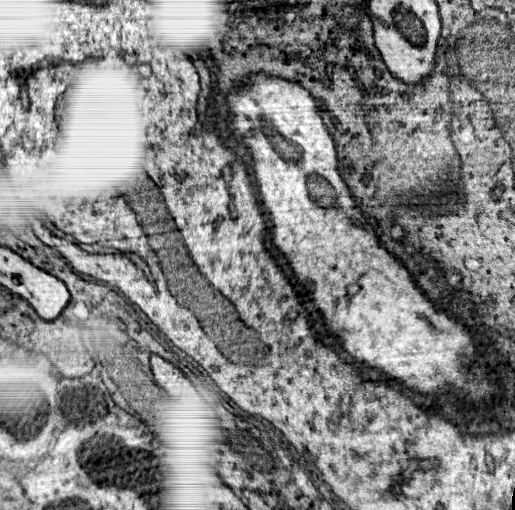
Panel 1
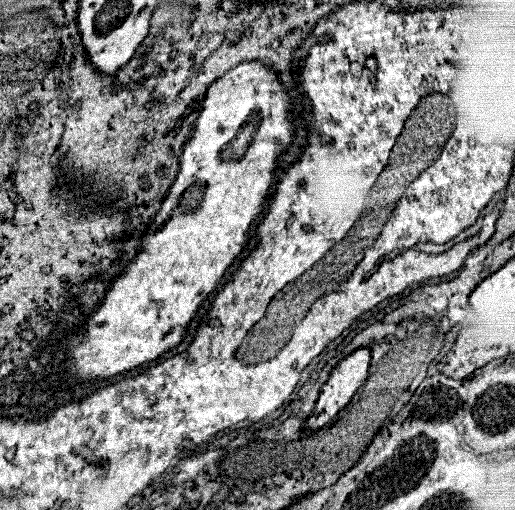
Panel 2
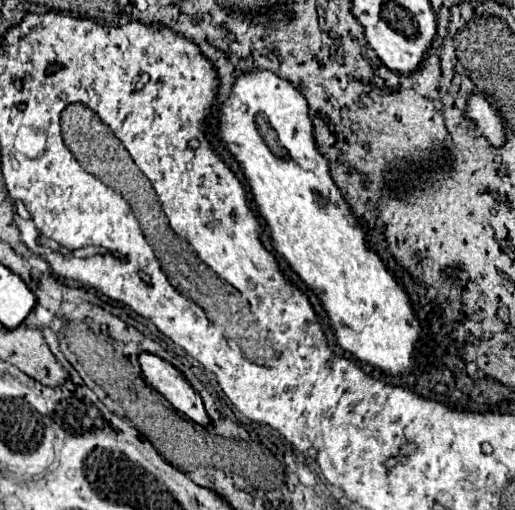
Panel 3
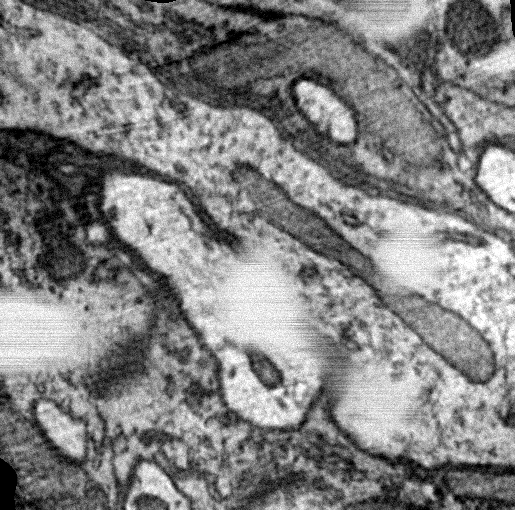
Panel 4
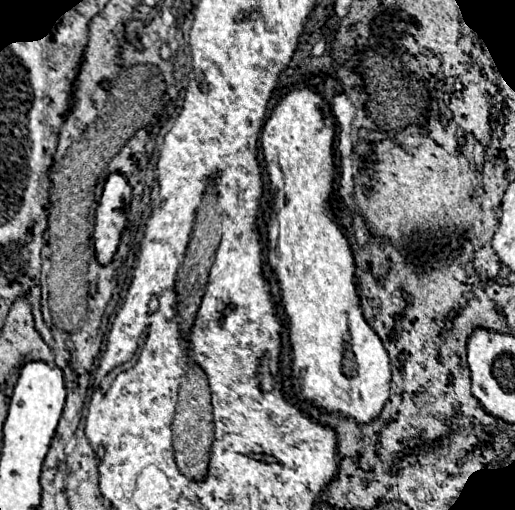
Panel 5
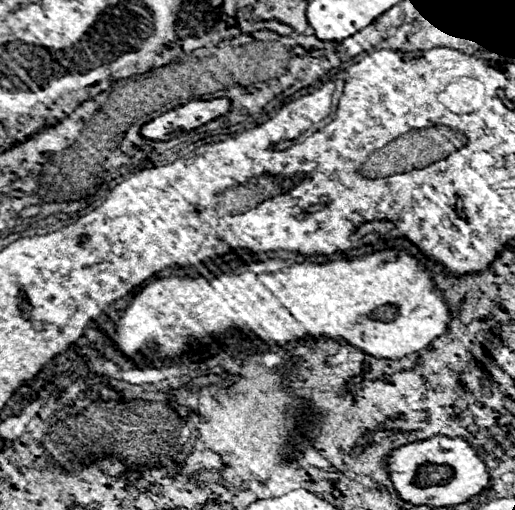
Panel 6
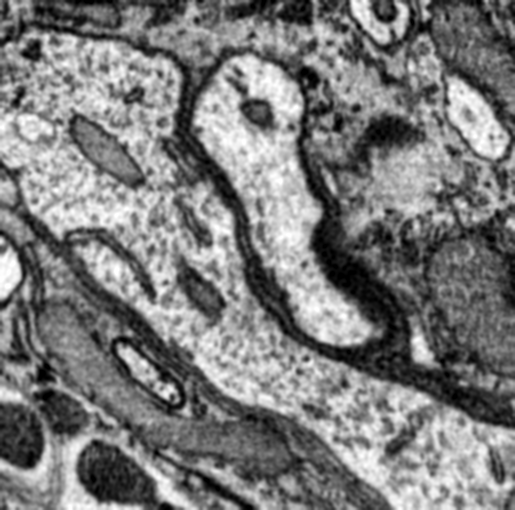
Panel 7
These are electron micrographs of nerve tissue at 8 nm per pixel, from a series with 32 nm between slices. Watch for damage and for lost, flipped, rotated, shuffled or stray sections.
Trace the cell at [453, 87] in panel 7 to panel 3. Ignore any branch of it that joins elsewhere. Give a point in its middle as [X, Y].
[478, 111]

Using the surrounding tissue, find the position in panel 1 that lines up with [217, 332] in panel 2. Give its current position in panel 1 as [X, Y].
[284, 326]

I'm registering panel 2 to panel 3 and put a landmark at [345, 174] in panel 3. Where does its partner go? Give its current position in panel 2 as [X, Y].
[166, 172]

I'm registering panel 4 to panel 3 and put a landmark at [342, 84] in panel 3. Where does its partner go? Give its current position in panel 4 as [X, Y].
[186, 427]

